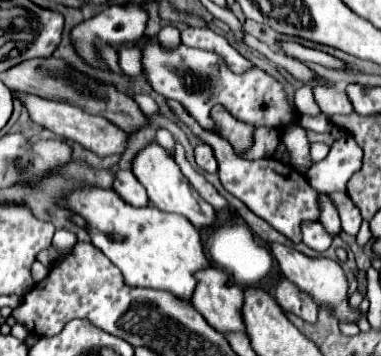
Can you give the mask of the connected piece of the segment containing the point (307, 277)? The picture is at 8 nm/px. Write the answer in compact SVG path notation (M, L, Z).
M269 244L271 248L271 254L275 256L281 272L285 278L289 278L293 284L297 284L299 290L311 294L315 298L315 302L319 306L331 306L331 312L337 320L351 320L351 322L357 322L359 318L359 310L357 308L349 308L349 302L347 302L347 280L345 280L345 274L343 274L343 268L339 262L335 260L329 260L329 258L309 258L301 252L297 252L295 248L289 248L289 246L283 246L283 244Z

